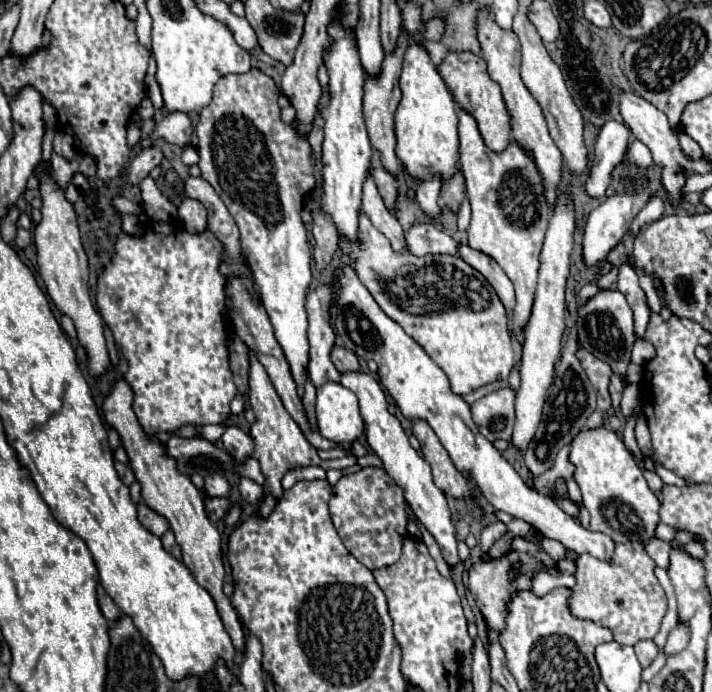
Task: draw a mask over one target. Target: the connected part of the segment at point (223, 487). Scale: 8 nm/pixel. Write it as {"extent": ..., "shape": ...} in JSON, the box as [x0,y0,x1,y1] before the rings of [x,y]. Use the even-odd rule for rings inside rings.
{"extent":[205,474,229,496],"shape":[[[211,474],[205,478],[205,492],[207,492],[207,496],[227,496],[229,482],[221,474]]]}

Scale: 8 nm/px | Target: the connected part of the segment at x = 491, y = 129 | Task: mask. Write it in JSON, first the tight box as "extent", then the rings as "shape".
{"extent":[437,52,511,152],"shape":[[[449,52],[447,58],[437,66],[437,70],[439,70],[441,78],[445,80],[449,92],[453,94],[457,106],[467,110],[467,114],[471,114],[475,118],[475,122],[479,126],[479,132],[483,136],[483,142],[495,152],[505,150],[505,146],[511,138],[509,114],[505,110],[501,88],[487,74],[485,60],[481,56],[469,54],[469,52]]]}

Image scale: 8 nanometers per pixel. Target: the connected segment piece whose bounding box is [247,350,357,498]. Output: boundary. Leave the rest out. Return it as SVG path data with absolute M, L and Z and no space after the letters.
M249 350L249 406L255 412L255 422L251 424L251 432L249 436L253 438L255 444L255 452L253 456L261 462L261 470L265 474L265 484L269 486L271 494L275 498L281 498L283 490L281 490L281 478L285 472L289 472L295 466L323 466L323 469L343 469L345 466L352 466L357 463L357 457L353 455L344 456L339 459L323 462L317 456L317 450L305 440L303 432L299 430L299 426L295 424L295 420L287 414L277 390L271 386L271 380L267 378L267 372L263 370L263 364L259 362L259 358L255 358L255 354L251 354Z

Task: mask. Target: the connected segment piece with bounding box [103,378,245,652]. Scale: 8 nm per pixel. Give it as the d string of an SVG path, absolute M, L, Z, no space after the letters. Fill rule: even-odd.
M117 378L111 386L109 396L103 402L105 420L109 426L113 426L119 432L121 446L127 450L131 468L141 484L141 496L145 498L145 504L169 520L169 526L183 552L183 564L191 570L199 586L203 586L211 594L211 598L217 604L217 612L225 624L225 630L229 632L233 640L235 650L243 652L245 630L239 622L237 610L233 608L231 600L223 594L225 568L223 568L223 556L221 556L221 536L205 514L203 494L193 486L193 482L185 474L179 474L179 470L175 470L175 458L167 458L167 454L163 454L163 442L149 436L143 430L143 426L139 426L139 420L135 418L131 404L133 404L131 386L127 386L125 378Z

